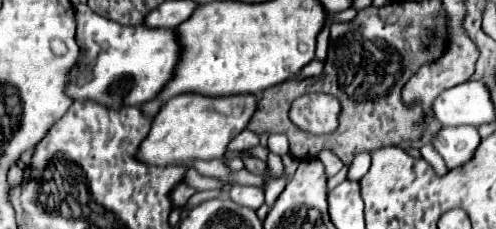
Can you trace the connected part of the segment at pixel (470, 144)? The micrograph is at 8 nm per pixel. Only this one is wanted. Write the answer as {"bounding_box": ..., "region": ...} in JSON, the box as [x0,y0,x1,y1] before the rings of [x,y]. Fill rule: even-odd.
{"bounding_box":[433,126,479,168],"region":[[[455,126],[441,128],[433,138],[433,148],[441,154],[447,168],[461,166],[471,160],[475,148],[479,146],[479,132],[475,126]]]}

